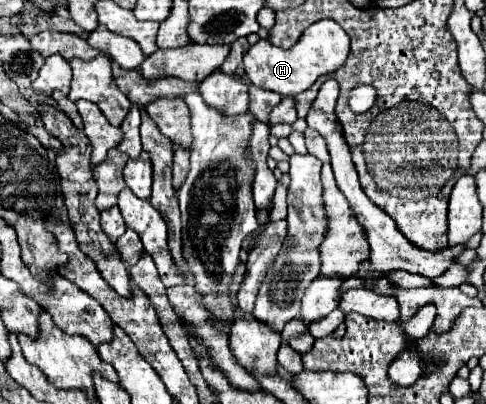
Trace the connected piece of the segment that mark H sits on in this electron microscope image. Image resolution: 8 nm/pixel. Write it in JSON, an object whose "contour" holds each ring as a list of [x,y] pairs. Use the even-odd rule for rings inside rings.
{"contour":[[[322,19],[314,25],[310,25],[302,33],[298,43],[294,43],[290,49],[274,47],[266,39],[260,39],[258,43],[254,43],[248,49],[248,53],[244,55],[244,71],[252,85],[280,93],[284,97],[298,95],[298,93],[306,91],[318,77],[328,75],[328,73],[336,71],[338,67],[342,67],[348,53],[350,53],[350,39],[348,39],[346,31],[336,21]]]}

